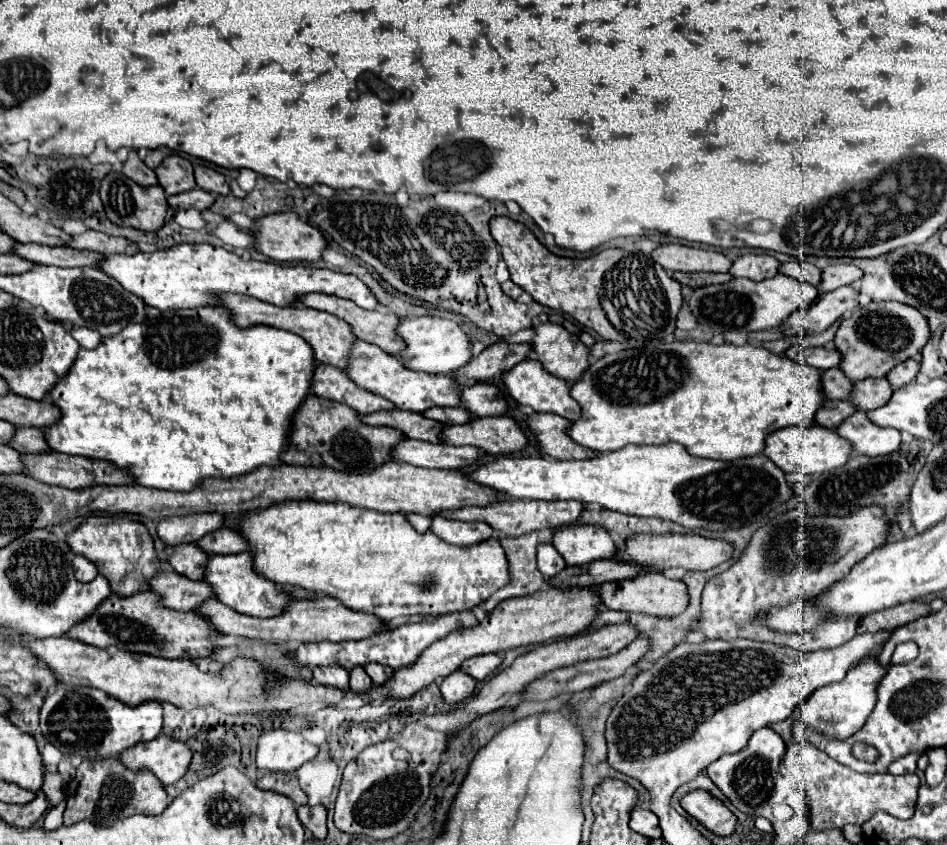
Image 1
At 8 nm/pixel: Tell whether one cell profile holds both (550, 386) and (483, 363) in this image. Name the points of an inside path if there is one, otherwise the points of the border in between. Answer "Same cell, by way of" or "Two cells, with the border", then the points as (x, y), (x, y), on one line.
Two cells, with the border (499, 378), (506, 370), (516, 367), (516, 364), (519, 364), (520, 362), (529, 359)

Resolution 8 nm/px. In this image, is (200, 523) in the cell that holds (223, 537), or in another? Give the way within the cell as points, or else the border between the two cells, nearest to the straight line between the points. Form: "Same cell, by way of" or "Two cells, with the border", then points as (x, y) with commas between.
Two cells, with the border (195, 543), (198, 540), (201, 540), (204, 536), (206, 536), (206, 534), (214, 532), (214, 530), (223, 527)

